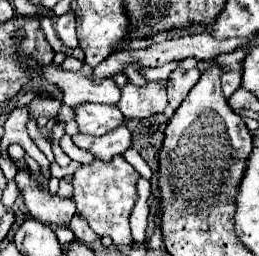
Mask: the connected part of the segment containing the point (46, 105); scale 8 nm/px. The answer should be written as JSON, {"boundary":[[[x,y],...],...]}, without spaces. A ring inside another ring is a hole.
{"boundary":[[[36,96],[36,98],[30,102],[30,106],[28,106],[29,117],[35,120],[39,117],[56,120],[56,114],[58,114],[60,104],[62,104],[62,102],[60,102],[58,98],[44,98],[44,96]]]}

